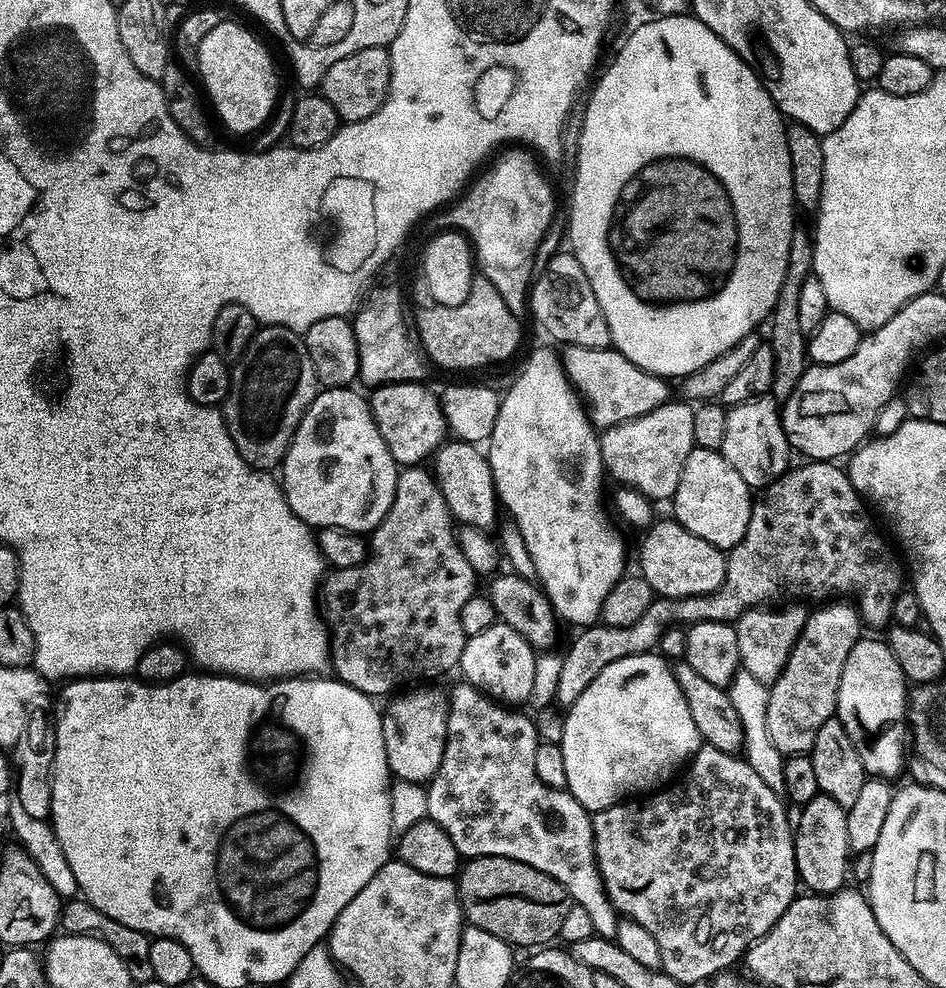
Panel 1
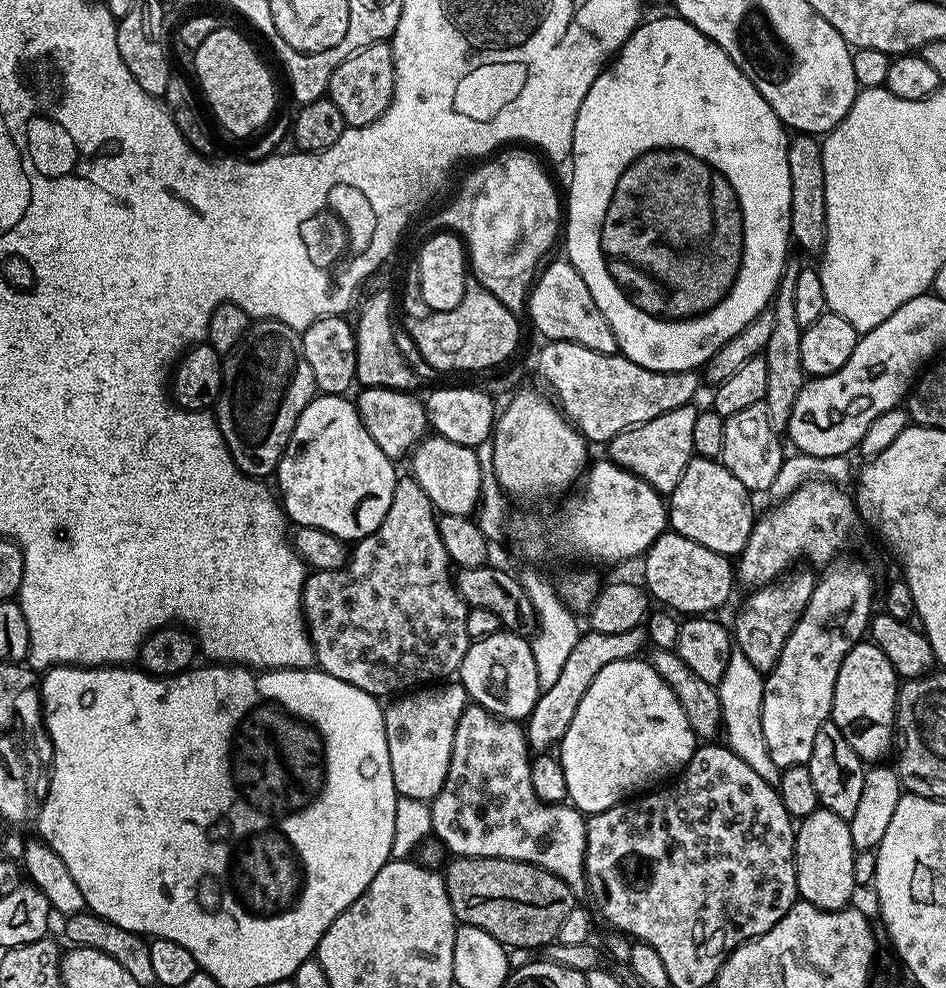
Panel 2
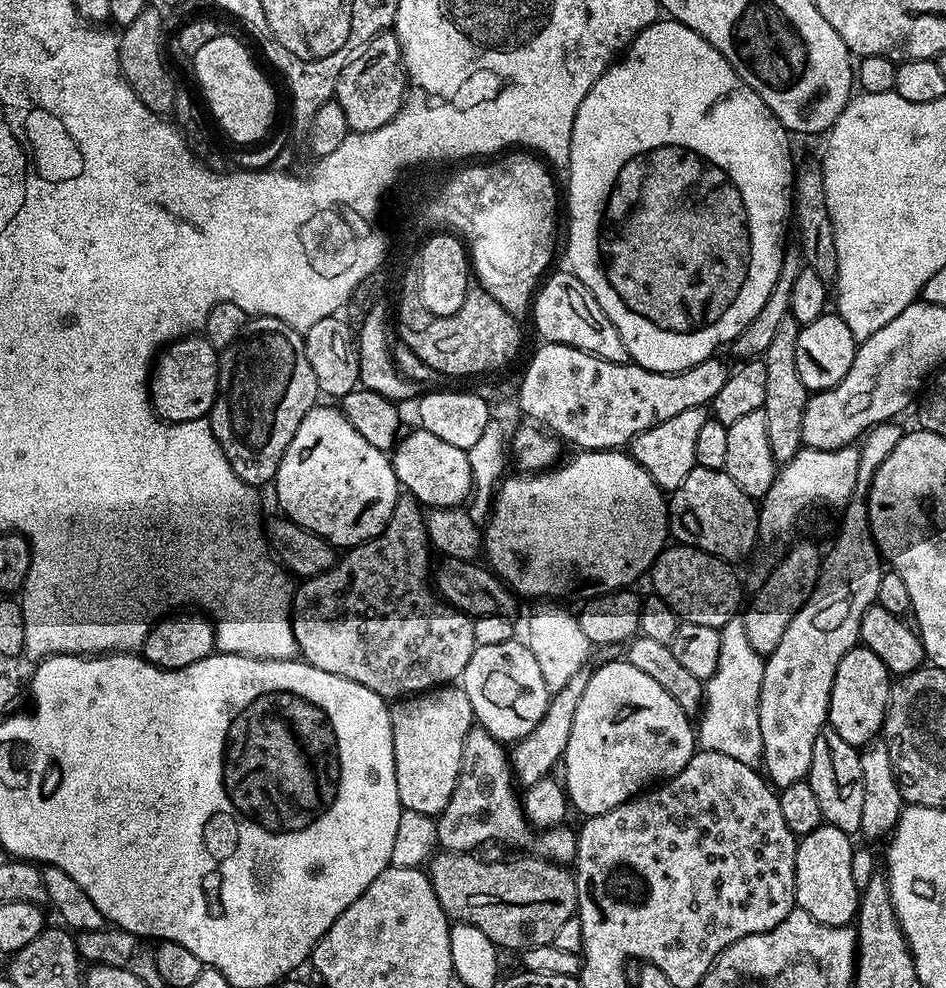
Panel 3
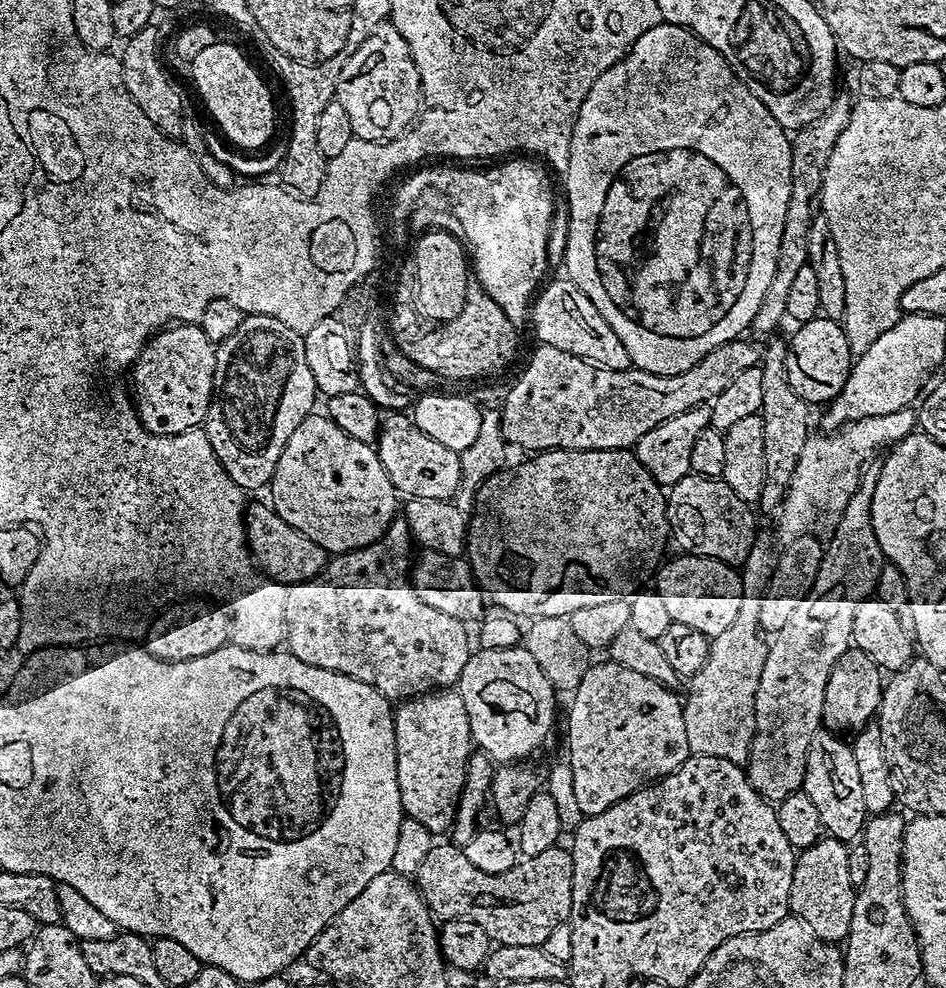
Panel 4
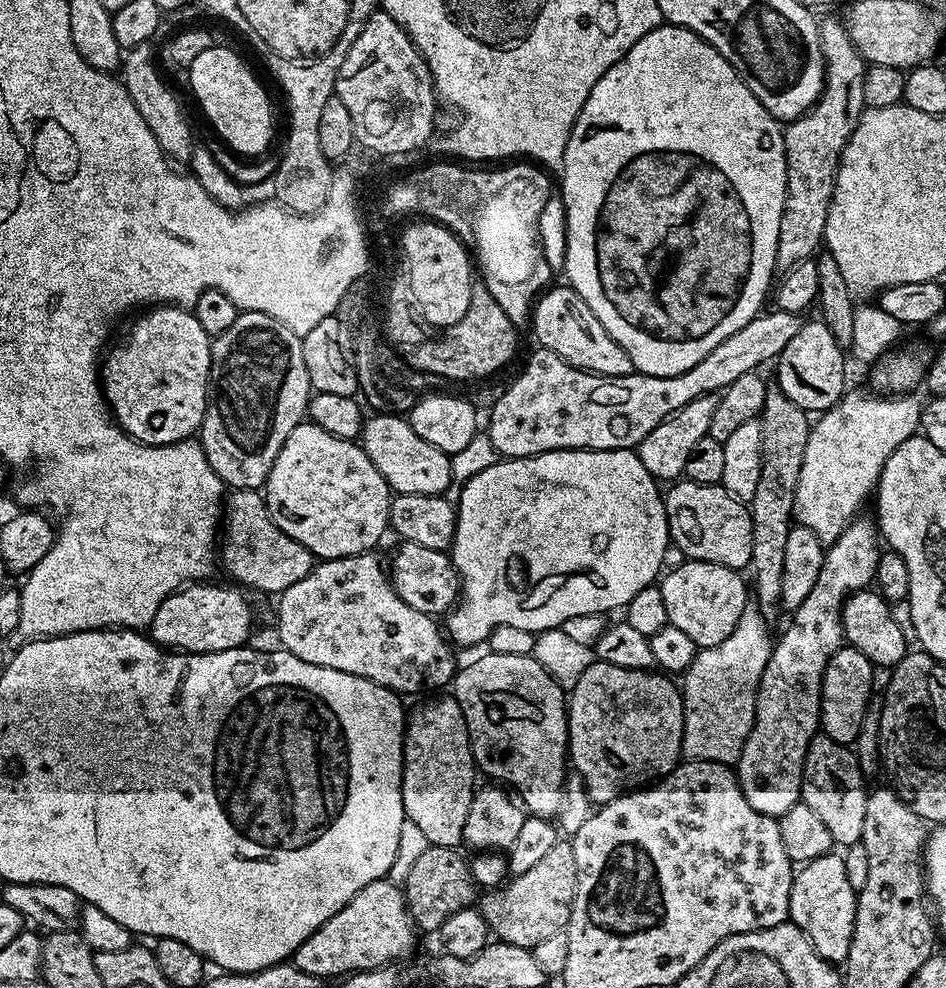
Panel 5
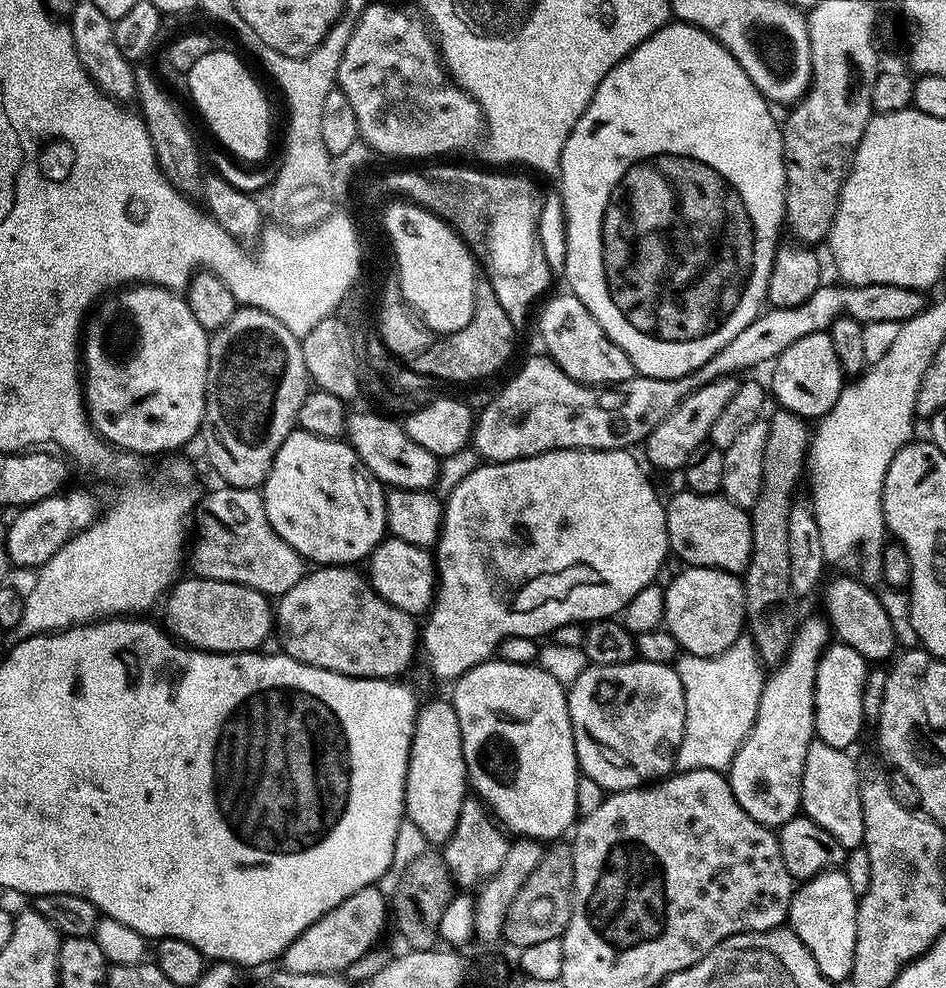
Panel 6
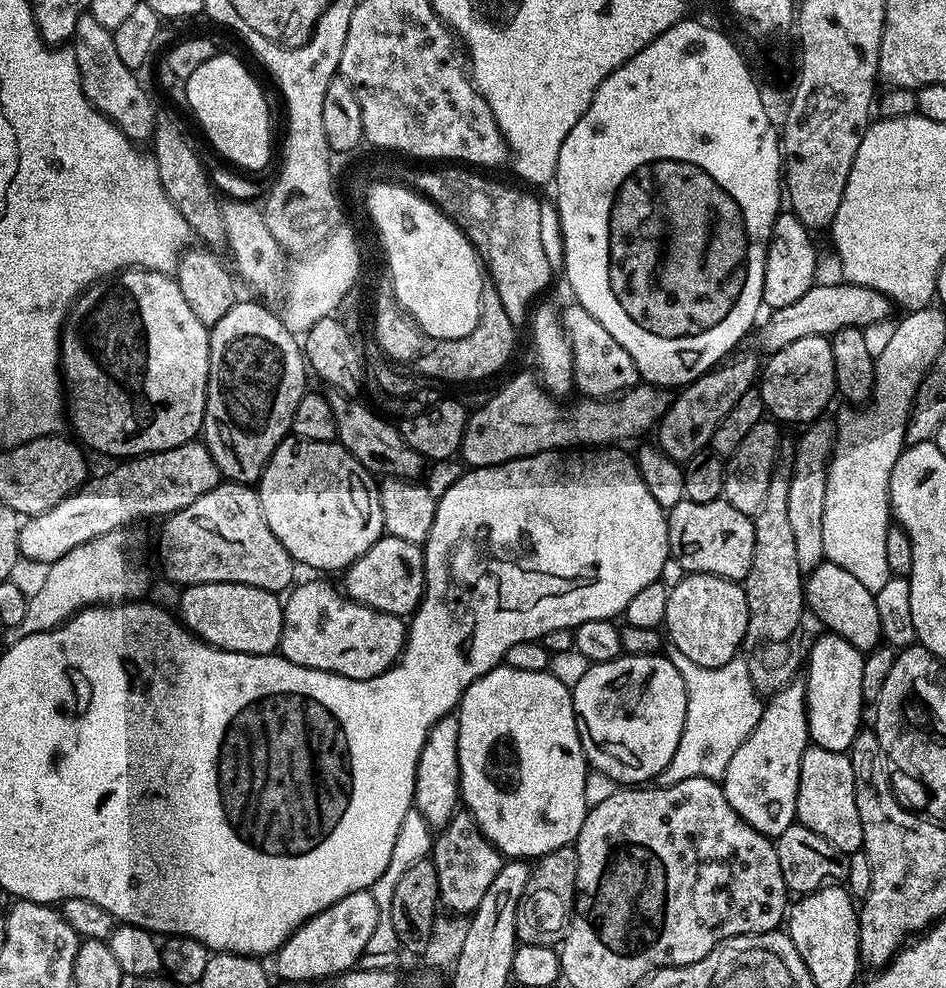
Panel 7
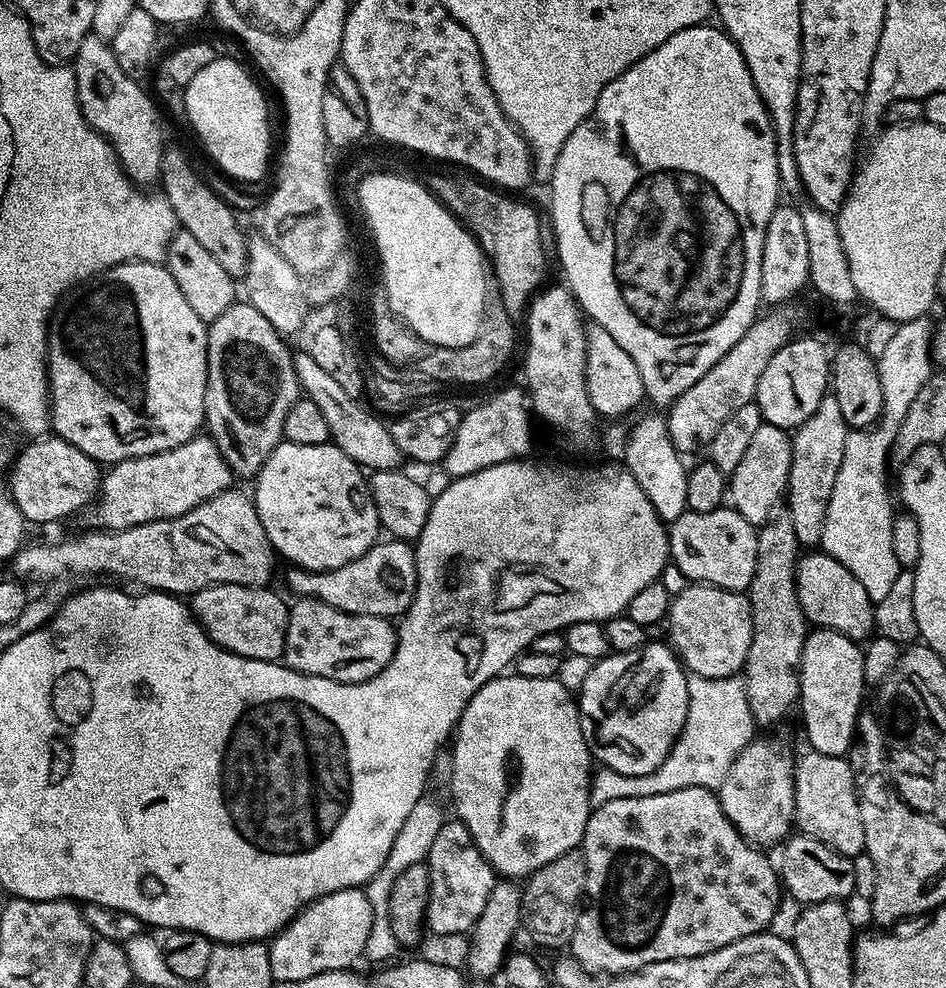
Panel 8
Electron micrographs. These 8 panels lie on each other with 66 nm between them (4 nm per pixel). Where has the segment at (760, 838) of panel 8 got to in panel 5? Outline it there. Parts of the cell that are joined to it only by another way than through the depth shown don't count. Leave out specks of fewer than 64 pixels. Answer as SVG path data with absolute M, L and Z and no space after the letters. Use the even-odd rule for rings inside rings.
M855 517L835 543L827 547L818 582L814 582L814 590L810 590L810 594L806 594L806 602L802 602L802 606L798 606L791 613L792 621L789 622L788 629L781 634L780 640L778 636L773 643L766 670L760 679L760 688L756 692L754 726L752 733L746 738L734 771L746 802L750 802L750 806L754 806L763 816L779 818L786 814L786 810L790 810L790 806L801 803L800 783L804 777L804 759L808 753L808 744L820 728L822 678L830 658L834 658L836 651L845 643L844 601L852 593L867 589L873 583L882 551L879 529L875 521L869 517L862 517Z

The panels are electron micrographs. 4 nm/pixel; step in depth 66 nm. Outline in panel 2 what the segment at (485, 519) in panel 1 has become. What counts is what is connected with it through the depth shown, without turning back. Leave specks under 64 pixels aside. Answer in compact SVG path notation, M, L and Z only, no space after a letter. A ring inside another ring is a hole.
M435 434L425 435L423 441L410 453L412 469L410 475L418 486L426 492L437 513L449 516L472 516L480 502L480 467L476 449L458 446Z

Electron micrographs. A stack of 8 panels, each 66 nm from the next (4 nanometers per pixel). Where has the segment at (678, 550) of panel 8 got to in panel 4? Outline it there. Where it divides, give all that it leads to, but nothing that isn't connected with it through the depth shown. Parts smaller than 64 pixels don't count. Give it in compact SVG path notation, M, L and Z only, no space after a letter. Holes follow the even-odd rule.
M683 476L667 489L664 512L668 515L671 539L676 539L689 556L705 556L739 566L758 535L757 513L726 486L723 478L715 476Z

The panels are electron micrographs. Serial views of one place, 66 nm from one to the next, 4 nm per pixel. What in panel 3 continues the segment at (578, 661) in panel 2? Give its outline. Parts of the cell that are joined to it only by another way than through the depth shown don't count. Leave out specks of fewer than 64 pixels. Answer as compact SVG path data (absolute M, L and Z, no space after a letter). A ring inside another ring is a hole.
M587 671L574 674L562 690L551 693L548 705L544 707L540 721L533 726L530 734L523 736L521 740L513 743L510 748L510 763L512 775L517 785L529 788L534 786L542 777L549 775L552 767L559 765L564 759L566 742L570 742L570 726L574 726L574 714L578 711L578 702L582 702L582 694L586 694L586 682L589 673Z

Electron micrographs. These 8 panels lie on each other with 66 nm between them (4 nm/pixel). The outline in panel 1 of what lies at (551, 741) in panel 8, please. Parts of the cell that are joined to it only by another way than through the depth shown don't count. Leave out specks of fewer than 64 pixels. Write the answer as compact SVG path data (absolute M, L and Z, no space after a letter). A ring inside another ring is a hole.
M502 622L492 624L482 634L467 637L462 650L462 658L458 665L463 679L476 687L480 692L485 692L497 702L508 706L520 706L520 703L531 701L534 690L534 666L537 653L510 626Z

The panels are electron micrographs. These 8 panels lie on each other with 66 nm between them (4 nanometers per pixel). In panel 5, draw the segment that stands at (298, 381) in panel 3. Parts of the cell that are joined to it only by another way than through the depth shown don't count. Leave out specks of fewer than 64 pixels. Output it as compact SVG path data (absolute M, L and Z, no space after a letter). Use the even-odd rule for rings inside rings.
M241 311L237 315L234 326L230 326L230 330L226 330L221 336L217 336L212 340L212 369L208 375L208 383L210 385L208 409L204 415L204 421L200 424L198 442L203 446L210 466L214 466L214 474L218 474L218 478L224 485L232 490L239 490L241 488L263 489L264 483L268 481L270 470L274 466L274 458L278 458L278 450L282 450L286 438L290 438L292 431L305 419L308 402L314 395L310 374L306 374L306 362L302 358L301 337L296 336L286 326L282 326L282 322L276 320L273 316L267 316L261 312Z

